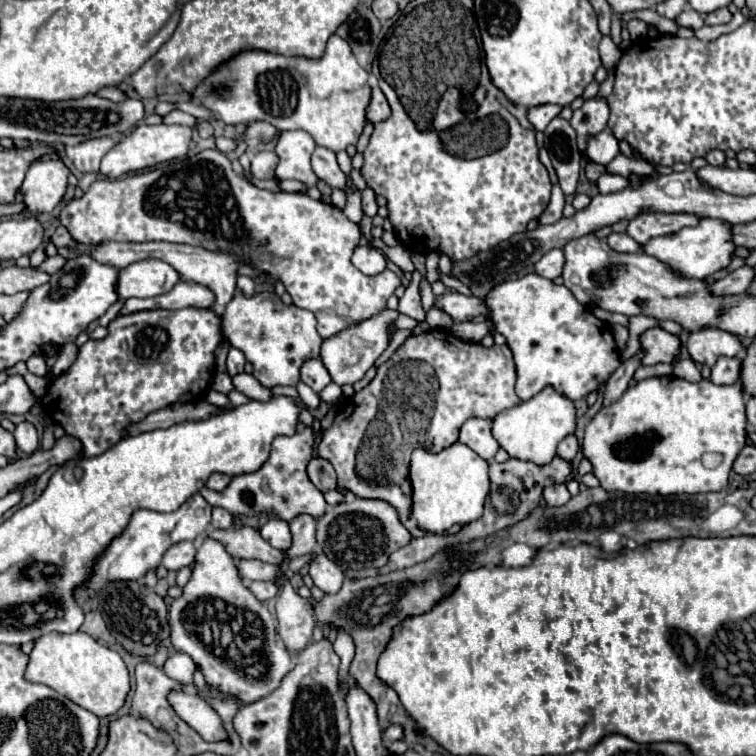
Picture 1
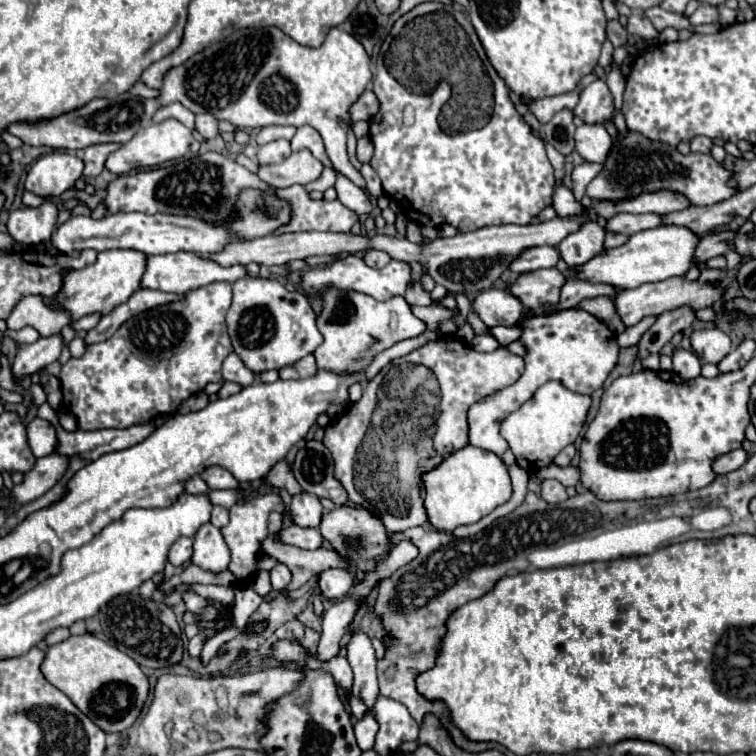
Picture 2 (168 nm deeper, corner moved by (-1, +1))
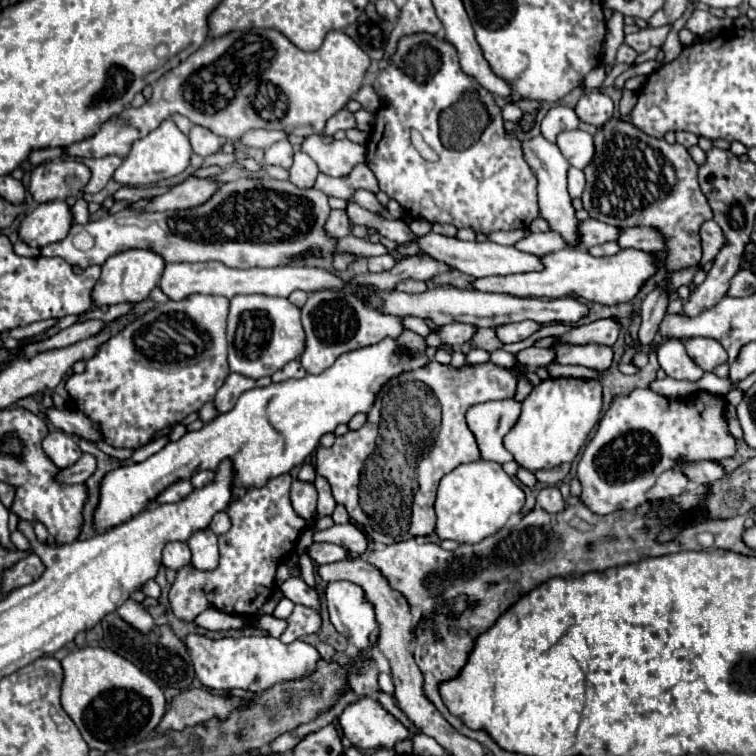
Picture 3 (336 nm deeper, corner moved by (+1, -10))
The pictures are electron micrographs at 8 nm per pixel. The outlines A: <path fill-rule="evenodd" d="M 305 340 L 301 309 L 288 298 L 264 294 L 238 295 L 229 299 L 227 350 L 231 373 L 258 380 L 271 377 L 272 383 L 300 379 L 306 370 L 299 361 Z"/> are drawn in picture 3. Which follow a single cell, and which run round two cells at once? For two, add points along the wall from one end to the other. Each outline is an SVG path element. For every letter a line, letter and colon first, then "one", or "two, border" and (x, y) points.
A: two, border (298, 359), (288, 361), (271, 377)

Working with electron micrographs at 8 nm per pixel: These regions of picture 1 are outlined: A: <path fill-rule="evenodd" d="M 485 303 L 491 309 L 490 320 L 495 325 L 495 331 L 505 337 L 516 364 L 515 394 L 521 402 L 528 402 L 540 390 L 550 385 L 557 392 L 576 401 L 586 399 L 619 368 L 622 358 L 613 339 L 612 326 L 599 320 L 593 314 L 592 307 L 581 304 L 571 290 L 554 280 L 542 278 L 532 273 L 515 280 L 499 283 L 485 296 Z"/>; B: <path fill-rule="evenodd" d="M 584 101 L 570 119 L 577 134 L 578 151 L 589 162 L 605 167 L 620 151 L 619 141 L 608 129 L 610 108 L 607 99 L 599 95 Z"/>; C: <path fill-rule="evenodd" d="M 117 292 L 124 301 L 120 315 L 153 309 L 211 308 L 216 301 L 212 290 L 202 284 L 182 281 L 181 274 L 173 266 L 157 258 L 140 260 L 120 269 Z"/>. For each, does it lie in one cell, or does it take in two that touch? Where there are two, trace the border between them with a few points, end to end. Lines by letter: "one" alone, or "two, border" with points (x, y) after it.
A: one
B: two, border (607, 129), (605, 128), (591, 135), (585, 142), (583, 153)
C: two, border (181, 281), (168, 291), (158, 295), (126, 297), (123, 300)

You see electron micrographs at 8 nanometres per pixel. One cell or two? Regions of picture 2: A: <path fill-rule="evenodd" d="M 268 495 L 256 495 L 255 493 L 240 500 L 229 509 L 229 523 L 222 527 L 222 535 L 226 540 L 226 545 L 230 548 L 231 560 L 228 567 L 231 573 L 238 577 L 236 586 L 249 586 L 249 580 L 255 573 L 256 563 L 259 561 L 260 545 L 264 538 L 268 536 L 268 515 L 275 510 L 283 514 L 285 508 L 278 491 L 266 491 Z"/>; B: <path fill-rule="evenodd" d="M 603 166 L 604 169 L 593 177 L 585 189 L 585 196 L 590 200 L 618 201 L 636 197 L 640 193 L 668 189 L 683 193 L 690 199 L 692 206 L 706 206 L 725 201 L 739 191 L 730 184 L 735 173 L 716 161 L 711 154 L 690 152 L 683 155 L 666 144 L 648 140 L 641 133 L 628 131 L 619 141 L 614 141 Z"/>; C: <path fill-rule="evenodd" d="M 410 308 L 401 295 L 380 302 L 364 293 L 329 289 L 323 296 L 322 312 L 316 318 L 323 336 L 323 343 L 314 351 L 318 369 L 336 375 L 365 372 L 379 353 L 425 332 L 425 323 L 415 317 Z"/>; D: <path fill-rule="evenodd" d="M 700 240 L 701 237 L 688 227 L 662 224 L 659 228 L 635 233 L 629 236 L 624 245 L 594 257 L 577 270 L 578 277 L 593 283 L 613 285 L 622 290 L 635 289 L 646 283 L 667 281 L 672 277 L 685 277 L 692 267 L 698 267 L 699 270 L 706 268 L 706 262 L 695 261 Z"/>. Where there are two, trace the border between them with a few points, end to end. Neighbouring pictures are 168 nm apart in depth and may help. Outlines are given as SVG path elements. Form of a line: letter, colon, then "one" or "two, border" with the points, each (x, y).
A: one
B: one
C: one
D: one

